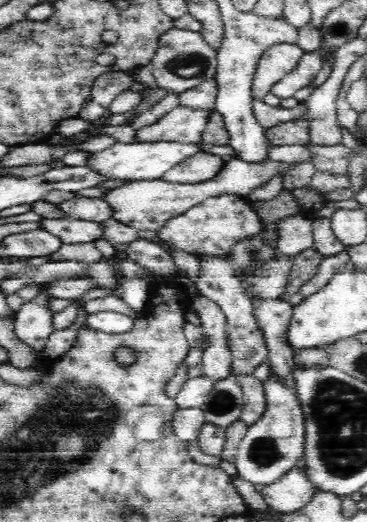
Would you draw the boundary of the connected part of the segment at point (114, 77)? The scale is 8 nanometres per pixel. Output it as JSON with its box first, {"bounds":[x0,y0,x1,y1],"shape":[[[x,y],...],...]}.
{"bounds":[91,72,134,108],"shape":[[[106,72],[92,84],[91,100],[107,108],[118,94],[130,91],[134,77],[126,72]]]}

